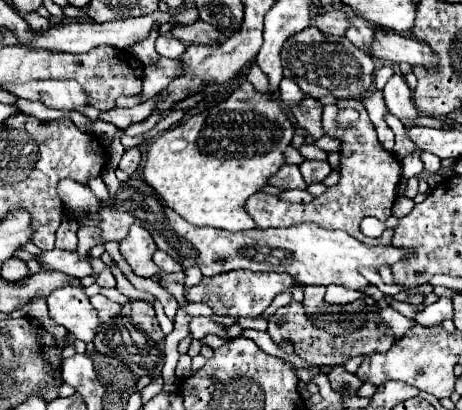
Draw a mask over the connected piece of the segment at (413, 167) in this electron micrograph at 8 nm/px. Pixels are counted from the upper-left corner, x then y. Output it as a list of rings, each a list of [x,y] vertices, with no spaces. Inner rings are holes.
[[[417,150],[413,154],[407,154],[401,164],[403,164],[403,178],[419,176],[421,170],[423,170],[423,162],[421,162],[421,156],[419,156]]]

